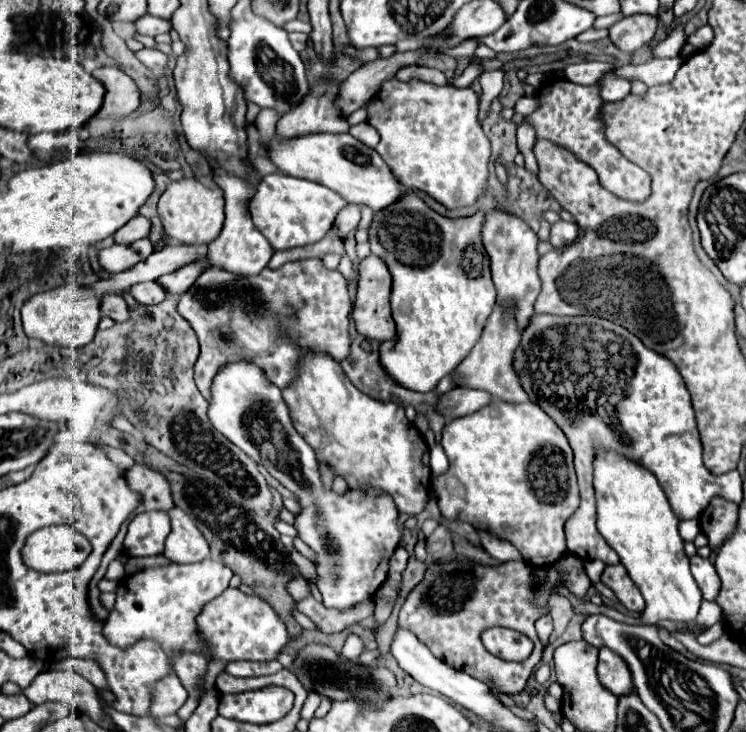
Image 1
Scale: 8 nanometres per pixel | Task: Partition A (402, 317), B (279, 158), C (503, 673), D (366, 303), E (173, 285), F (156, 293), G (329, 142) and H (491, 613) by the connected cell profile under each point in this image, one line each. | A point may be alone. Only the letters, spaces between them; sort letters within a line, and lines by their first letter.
A
B G
C H
D
E
F

